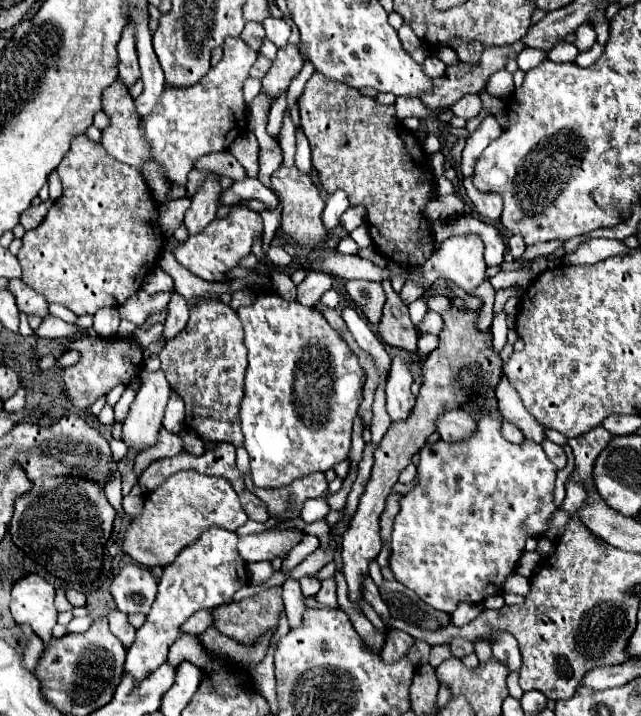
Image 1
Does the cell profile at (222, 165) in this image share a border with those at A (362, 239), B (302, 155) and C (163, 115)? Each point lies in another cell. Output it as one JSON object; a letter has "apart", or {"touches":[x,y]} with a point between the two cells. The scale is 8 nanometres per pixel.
{"A":"apart","B":"apart","C":{"touches":[207,154]}}

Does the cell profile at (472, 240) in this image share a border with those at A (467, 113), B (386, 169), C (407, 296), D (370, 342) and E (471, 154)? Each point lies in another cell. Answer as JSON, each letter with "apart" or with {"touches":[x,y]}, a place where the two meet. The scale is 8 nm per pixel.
{"A":"apart","B":{"touches":[431,256]},"C":{"touches":[421,286]},"D":"apart","E":"apart"}

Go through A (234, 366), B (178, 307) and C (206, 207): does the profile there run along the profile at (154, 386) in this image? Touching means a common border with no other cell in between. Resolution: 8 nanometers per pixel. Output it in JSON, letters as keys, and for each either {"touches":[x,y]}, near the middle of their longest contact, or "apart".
{"A":{"touches":[166,379]},"B":"apart","C":"apart"}

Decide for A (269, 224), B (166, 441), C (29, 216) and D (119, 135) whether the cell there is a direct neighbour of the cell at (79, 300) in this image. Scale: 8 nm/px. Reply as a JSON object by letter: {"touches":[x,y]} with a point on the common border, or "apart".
{"A":"apart","B":"apart","C":{"touches":[43,218]},"D":{"touches":[118,159]}}

